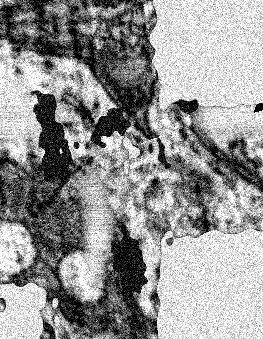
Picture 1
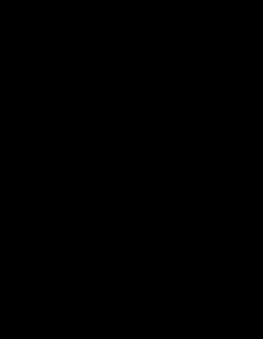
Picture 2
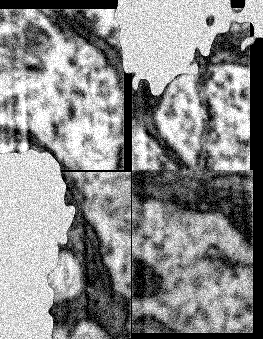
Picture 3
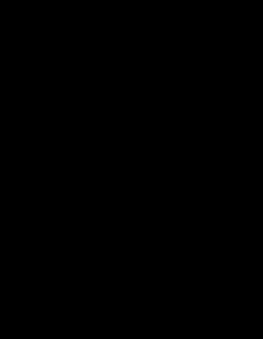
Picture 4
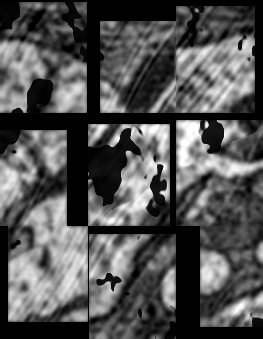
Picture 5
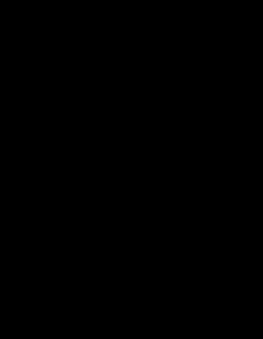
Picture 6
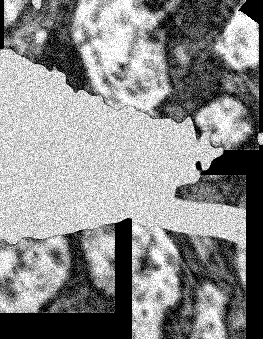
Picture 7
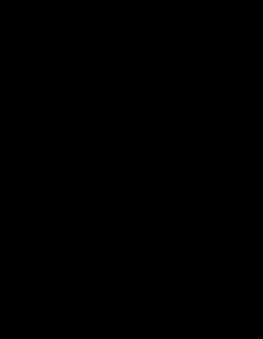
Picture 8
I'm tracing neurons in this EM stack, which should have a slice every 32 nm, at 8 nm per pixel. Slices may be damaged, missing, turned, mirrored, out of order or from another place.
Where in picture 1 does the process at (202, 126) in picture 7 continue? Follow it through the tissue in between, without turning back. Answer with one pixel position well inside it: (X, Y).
(81, 274)

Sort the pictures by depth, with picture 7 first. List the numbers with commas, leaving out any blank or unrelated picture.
7, 5, 3, 1

